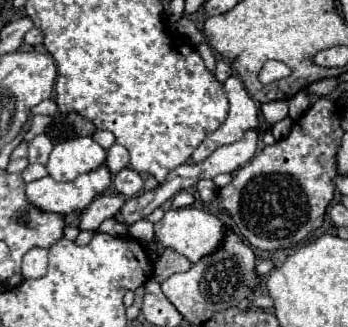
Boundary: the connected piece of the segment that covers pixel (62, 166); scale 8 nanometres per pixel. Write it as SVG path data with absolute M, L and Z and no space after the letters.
M75 137L71 141L55 145L45 165L55 181L73 181L81 173L89 173L101 167L107 159L107 151L91 137Z

